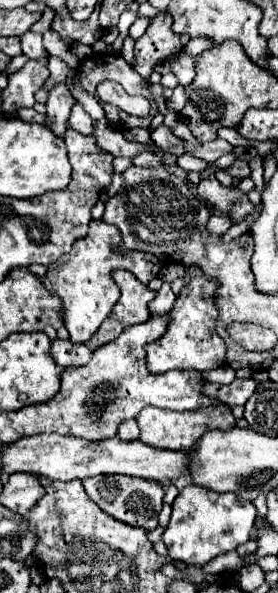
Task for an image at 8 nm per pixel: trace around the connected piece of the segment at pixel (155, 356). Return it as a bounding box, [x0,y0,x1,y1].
[146,276,226,374]

